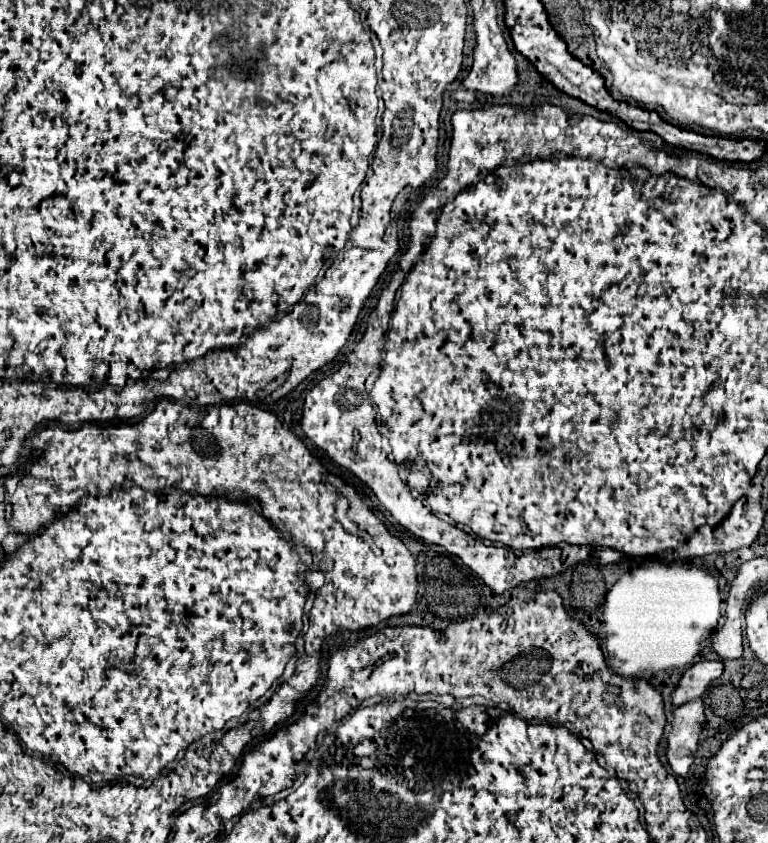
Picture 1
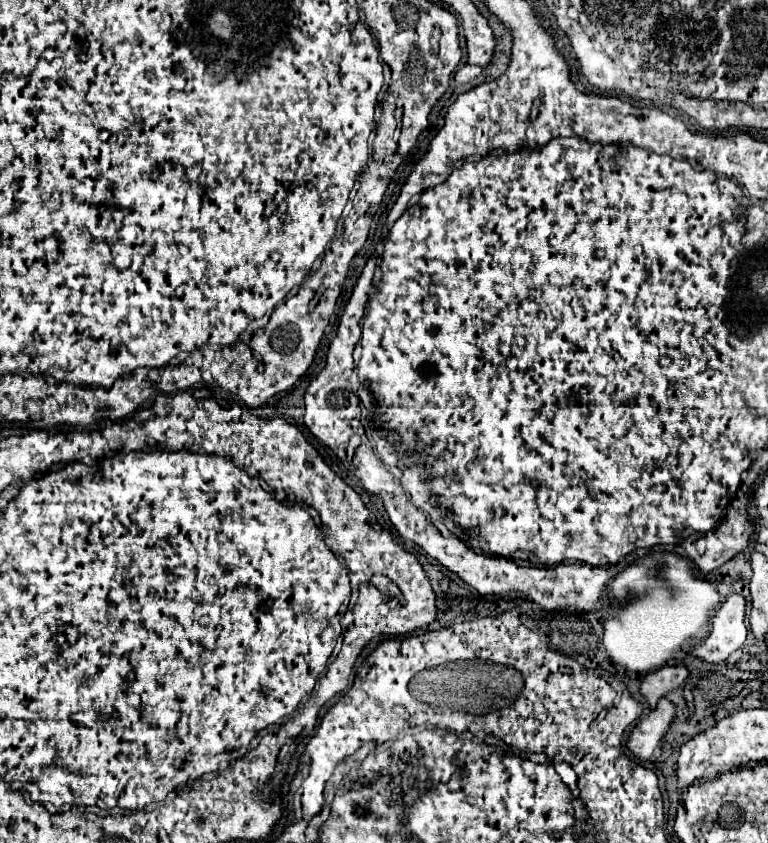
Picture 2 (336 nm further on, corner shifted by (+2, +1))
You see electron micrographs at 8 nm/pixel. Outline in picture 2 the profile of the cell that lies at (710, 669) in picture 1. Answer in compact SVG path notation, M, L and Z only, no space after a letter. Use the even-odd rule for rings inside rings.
M677 664L677 666L663 666L655 672L649 672L643 682L641 682L641 694L647 698L649 706L653 708L659 698L663 698L669 690L679 688L685 678L687 678L687 668Z

